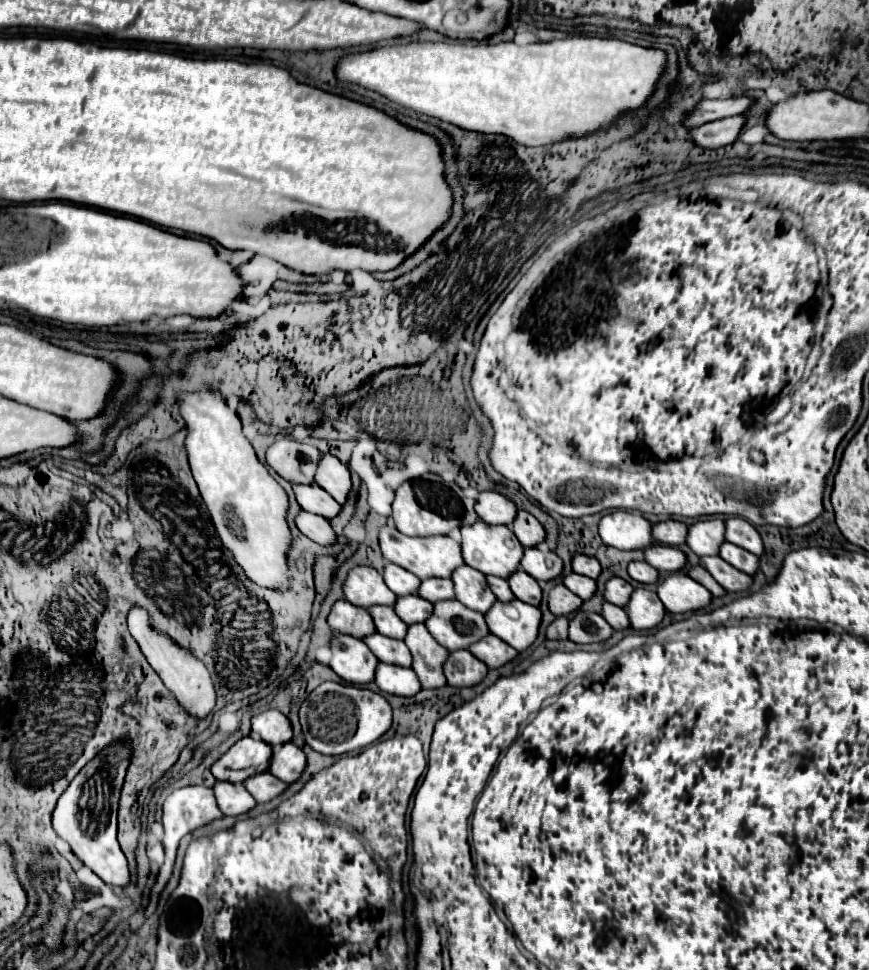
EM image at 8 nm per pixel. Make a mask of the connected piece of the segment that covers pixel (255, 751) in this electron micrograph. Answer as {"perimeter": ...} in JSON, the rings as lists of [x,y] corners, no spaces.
{"perimeter":[[[250,736],[238,740],[214,766],[212,774],[222,782],[244,782],[256,772],[266,772],[270,768],[272,746],[254,740]]]}

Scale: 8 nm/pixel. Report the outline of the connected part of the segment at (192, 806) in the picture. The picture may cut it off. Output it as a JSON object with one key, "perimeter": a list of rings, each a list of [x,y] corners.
{"perimeter":[[[184,786],[184,788],[174,790],[174,792],[166,798],[166,802],[164,802],[164,816],[162,816],[162,824],[164,824],[164,838],[162,838],[162,844],[164,844],[165,850],[164,866],[162,866],[162,870],[160,870],[160,874],[158,874],[156,886],[152,888],[152,902],[150,902],[150,904],[154,904],[154,902],[158,900],[160,892],[166,888],[166,884],[168,884],[168,880],[170,880],[170,876],[172,876],[172,868],[174,868],[174,860],[176,860],[178,842],[180,842],[186,834],[190,834],[190,832],[194,832],[194,830],[198,830],[198,828],[202,828],[202,826],[206,826],[206,824],[210,824],[212,820],[218,820],[218,818],[222,818],[222,816],[224,816],[224,814],[218,810],[218,804],[216,804],[216,800],[214,800],[212,788],[206,788],[206,786]]]}

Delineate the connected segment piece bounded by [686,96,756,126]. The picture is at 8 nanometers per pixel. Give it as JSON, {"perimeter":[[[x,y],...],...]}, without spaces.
{"perimeter":[[[734,96],[730,100],[710,100],[704,98],[700,102],[700,106],[692,112],[692,116],[688,116],[686,124],[688,126],[702,126],[704,122],[714,122],[720,118],[728,118],[728,116],[736,116],[736,114],[744,114],[756,100],[752,96]]]}

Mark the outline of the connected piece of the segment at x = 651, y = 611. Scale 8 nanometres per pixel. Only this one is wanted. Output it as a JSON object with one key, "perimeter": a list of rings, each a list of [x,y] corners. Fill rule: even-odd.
{"perimeter":[[[636,588],[626,606],[626,612],[630,616],[630,624],[634,630],[652,630],[662,622],[666,608],[656,592],[650,592],[646,588]]]}

